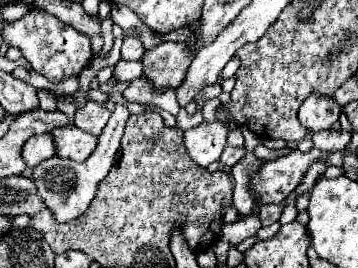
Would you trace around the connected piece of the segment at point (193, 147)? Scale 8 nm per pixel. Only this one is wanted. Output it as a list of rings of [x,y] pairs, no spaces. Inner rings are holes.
[[[201,123],[199,127],[185,131],[185,147],[189,157],[207,167],[213,161],[219,161],[225,143],[227,143],[227,127],[223,123]]]

